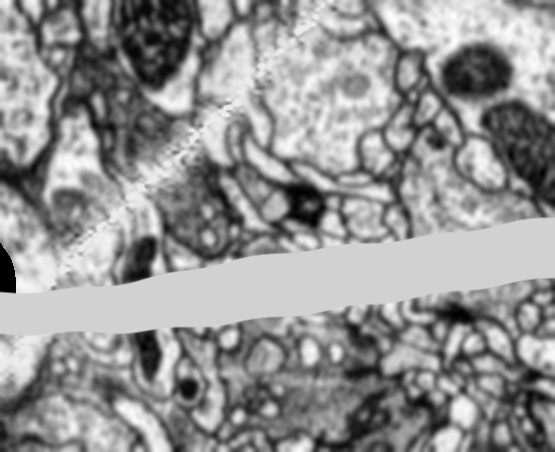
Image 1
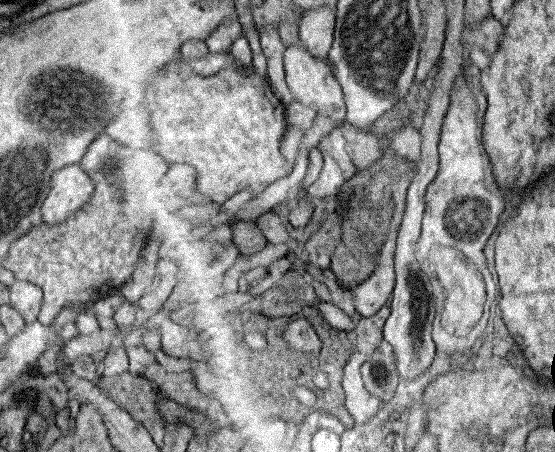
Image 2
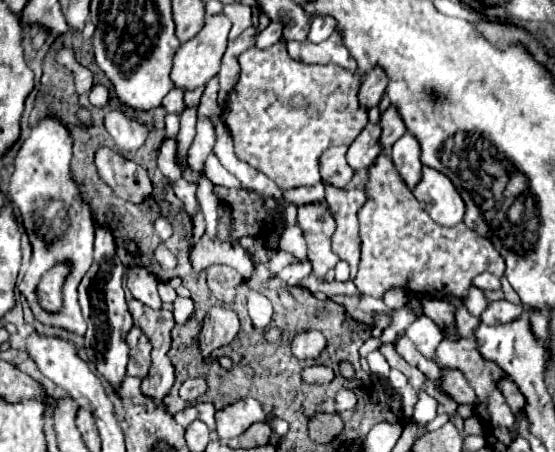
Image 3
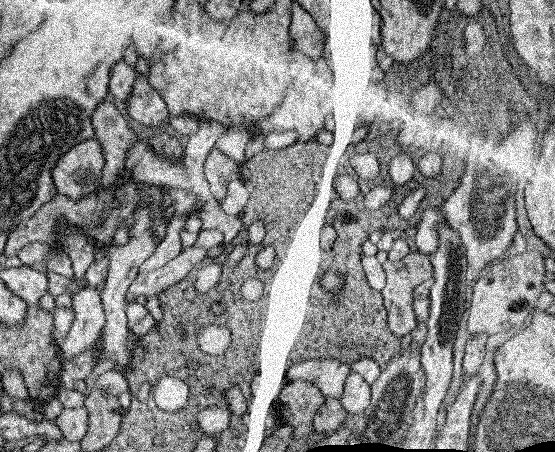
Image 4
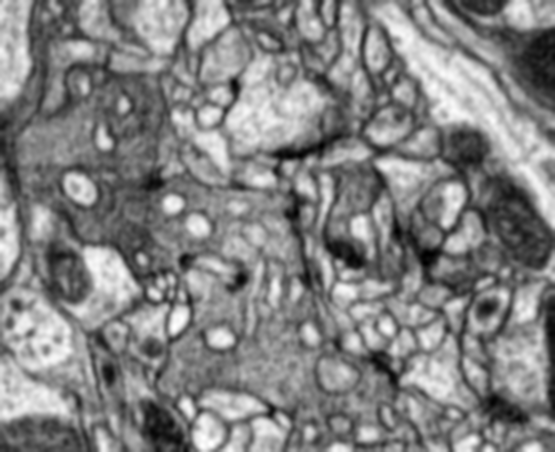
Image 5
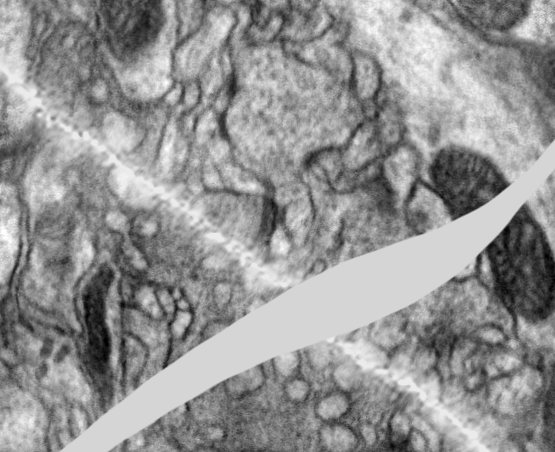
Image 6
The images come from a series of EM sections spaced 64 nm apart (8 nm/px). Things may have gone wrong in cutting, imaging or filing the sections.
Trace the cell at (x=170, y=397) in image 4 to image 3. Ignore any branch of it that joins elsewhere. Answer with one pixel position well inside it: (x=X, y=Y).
(x=382, y=440)

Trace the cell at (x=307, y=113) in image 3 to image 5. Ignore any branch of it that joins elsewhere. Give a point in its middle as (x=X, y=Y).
(x=268, y=118)

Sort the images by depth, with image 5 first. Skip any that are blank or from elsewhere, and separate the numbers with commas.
5, 4, 6, 3, 1, 2

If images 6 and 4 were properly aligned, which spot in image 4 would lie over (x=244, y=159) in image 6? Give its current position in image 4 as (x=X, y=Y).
(x=276, y=115)

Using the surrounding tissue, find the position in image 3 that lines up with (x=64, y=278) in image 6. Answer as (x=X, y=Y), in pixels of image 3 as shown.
(x=67, y=280)

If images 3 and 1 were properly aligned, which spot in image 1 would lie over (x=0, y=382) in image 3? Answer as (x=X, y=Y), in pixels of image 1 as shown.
(x=51, y=414)

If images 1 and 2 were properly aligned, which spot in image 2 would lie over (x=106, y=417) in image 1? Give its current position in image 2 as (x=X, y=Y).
(x=463, y=394)

